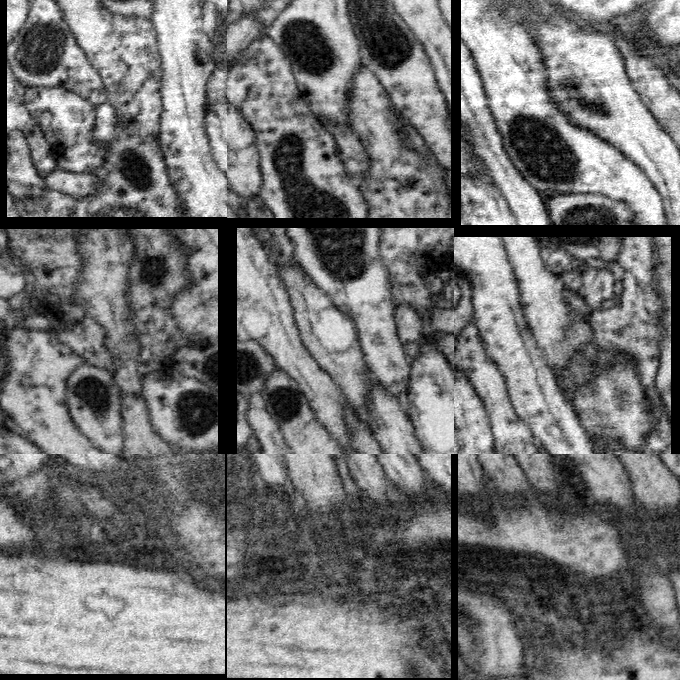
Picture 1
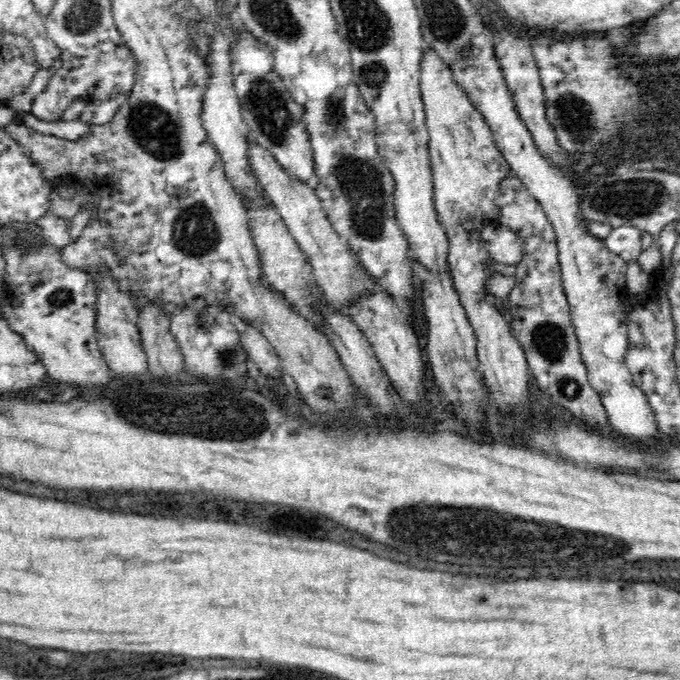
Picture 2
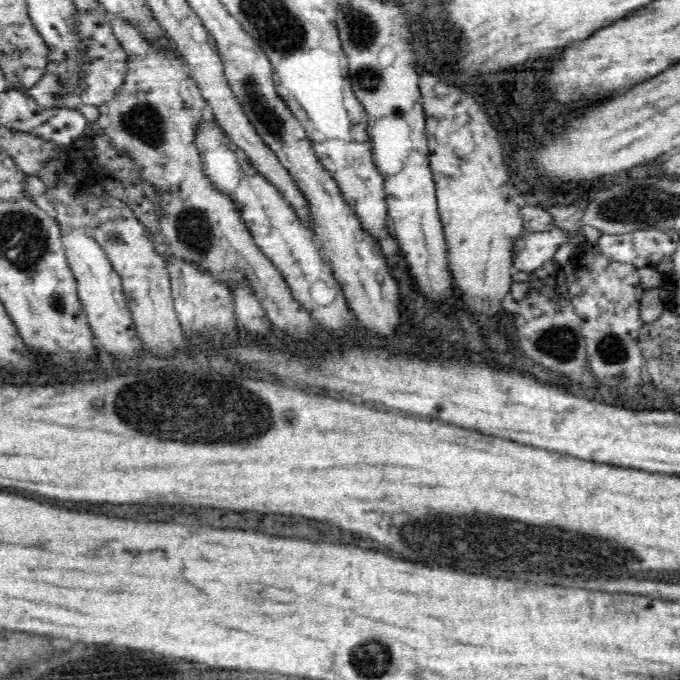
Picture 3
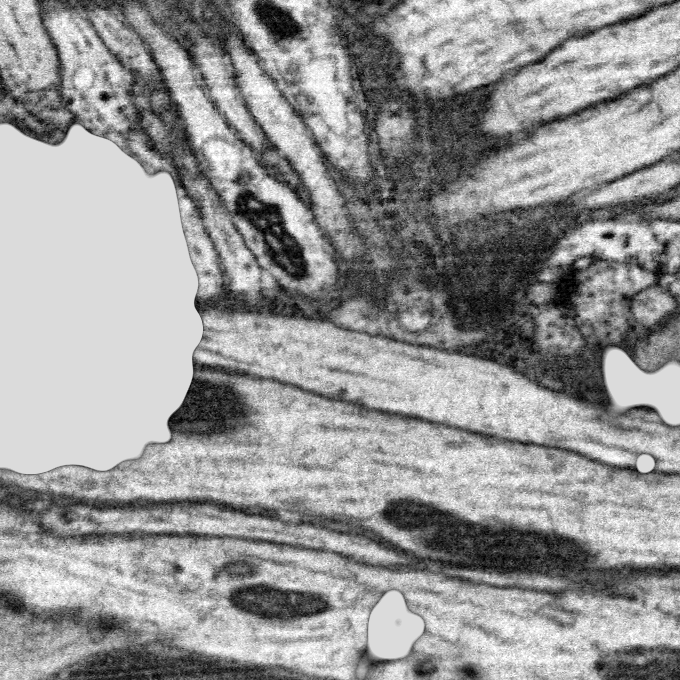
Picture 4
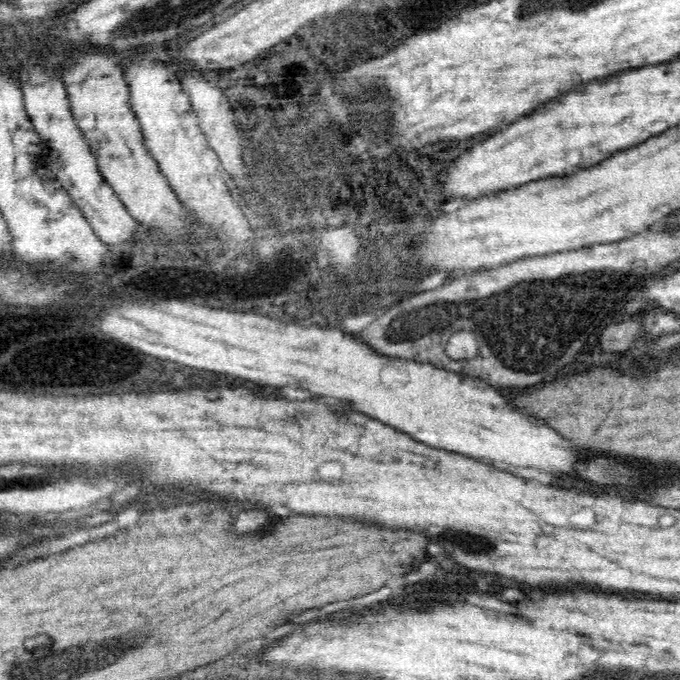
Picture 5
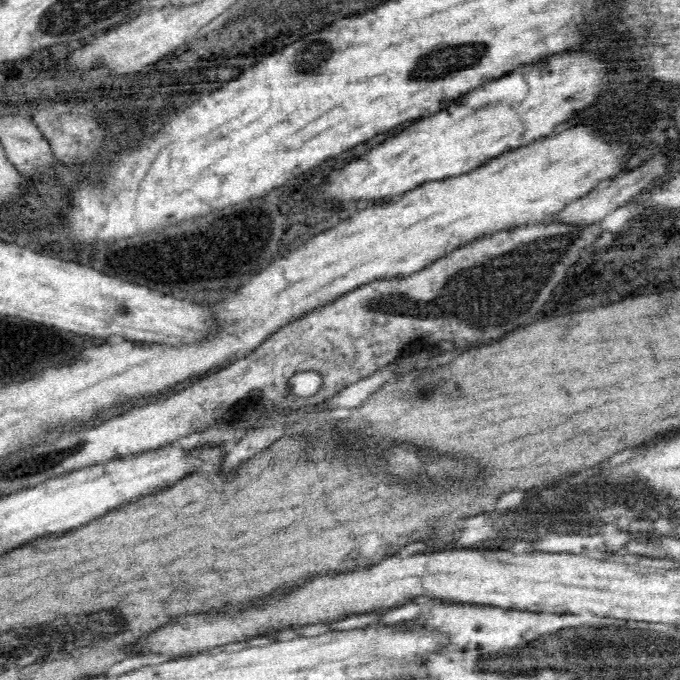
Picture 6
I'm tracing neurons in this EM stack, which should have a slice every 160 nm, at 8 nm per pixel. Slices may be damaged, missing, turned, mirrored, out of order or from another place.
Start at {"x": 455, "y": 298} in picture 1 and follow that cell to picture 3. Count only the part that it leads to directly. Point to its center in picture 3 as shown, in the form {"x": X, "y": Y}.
{"x": 531, "y": 251}

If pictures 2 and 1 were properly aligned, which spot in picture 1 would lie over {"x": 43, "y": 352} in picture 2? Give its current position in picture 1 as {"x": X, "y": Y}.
{"x": 13, "y": 412}

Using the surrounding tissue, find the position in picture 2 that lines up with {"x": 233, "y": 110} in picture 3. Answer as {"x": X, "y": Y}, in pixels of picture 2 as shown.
{"x": 239, "y": 111}

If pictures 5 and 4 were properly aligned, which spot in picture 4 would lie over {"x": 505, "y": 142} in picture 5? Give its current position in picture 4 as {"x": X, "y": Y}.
{"x": 455, "y": 119}

